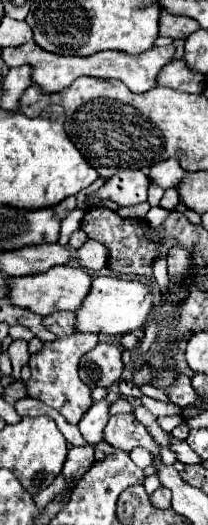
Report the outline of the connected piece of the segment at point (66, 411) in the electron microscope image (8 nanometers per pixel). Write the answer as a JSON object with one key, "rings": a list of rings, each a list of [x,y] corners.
{"rings":[[[73,333],[71,337],[61,337],[53,343],[45,343],[43,351],[37,355],[31,355],[29,359],[31,377],[25,383],[29,397],[47,403],[49,407],[57,409],[71,425],[77,425],[81,417],[89,411],[89,407],[93,405],[91,389],[79,379],[77,367],[79,367],[79,359],[87,351],[91,351],[97,343],[99,343],[97,335],[93,333]]]}

